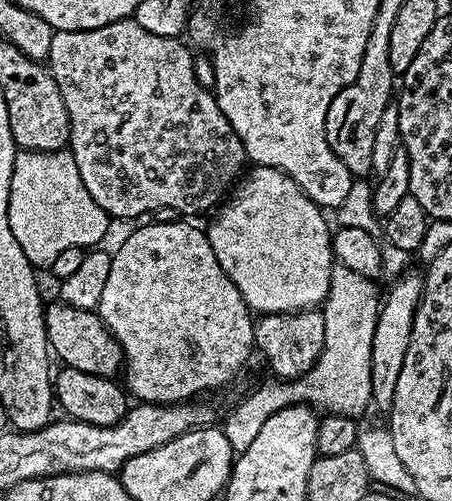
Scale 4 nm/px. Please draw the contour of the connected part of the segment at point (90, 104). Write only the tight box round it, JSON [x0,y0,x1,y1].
[46,18,244,220]

